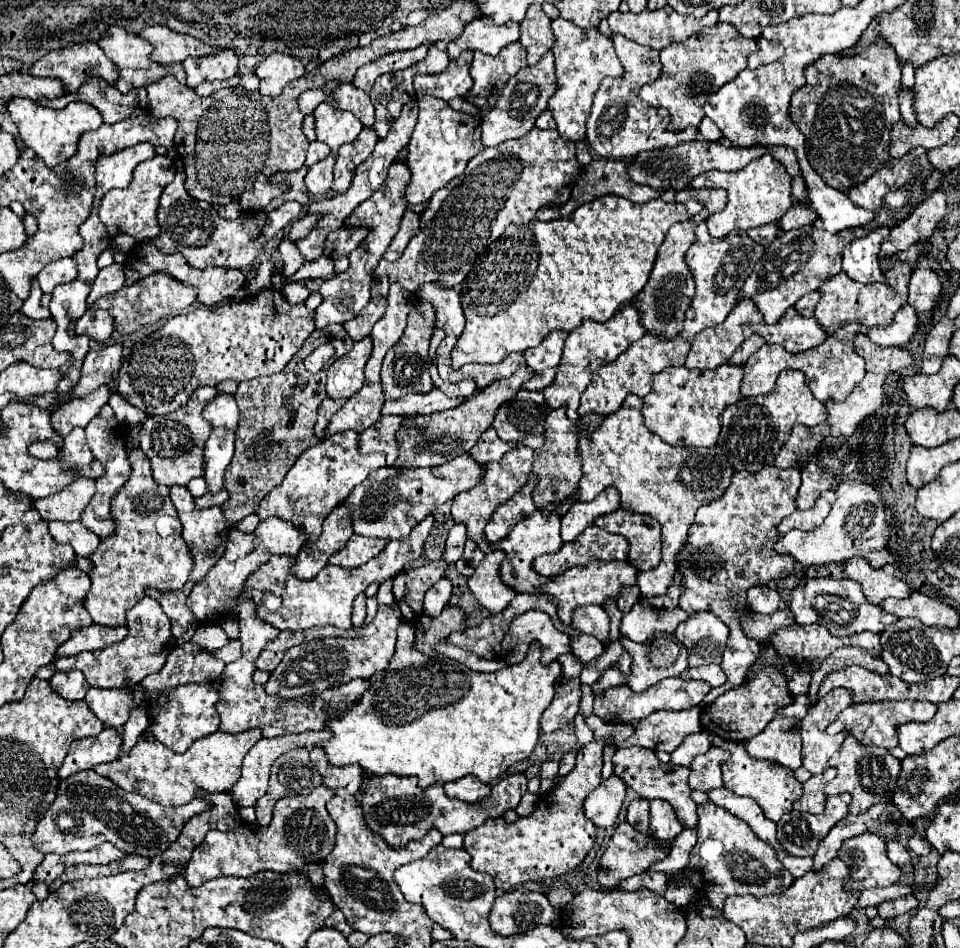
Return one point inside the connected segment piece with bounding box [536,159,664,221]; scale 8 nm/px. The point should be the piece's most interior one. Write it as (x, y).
(604, 176)

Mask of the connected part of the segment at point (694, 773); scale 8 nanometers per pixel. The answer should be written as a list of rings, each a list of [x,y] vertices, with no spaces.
[[[710,747],[706,753],[694,757],[690,765],[690,787],[702,793],[724,787],[722,765],[726,759],[730,759],[730,753],[722,747]]]

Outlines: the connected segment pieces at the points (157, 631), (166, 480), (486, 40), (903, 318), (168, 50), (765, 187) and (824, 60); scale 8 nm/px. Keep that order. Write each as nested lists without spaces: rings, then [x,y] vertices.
[[[144,597],[128,613],[128,635],[122,643],[100,651],[84,651],[74,657],[62,657],[54,663],[54,669],[56,671],[80,669],[92,687],[124,689],[124,687],[134,687],[146,675],[160,671],[166,665],[166,659],[174,647],[176,647],[176,639],[170,629],[170,619],[166,617],[158,601],[154,601],[152,597]]]
[[[198,387],[188,403],[184,407],[180,407],[174,413],[168,415],[156,415],[156,417],[148,417],[140,429],[140,449],[144,451],[144,455],[150,459],[152,463],[152,471],[154,471],[154,479],[162,485],[186,485],[190,479],[200,477],[202,475],[202,449],[204,443],[210,435],[210,423],[206,423],[206,419],[202,417],[202,409],[206,405],[206,401],[210,401],[210,397],[214,397],[218,391],[214,387]]]
[[[476,17],[474,21],[470,21],[464,27],[464,31],[458,39],[448,43],[446,53],[450,59],[456,59],[464,49],[478,49],[482,53],[496,55],[508,43],[518,41],[518,37],[520,37],[518,23],[510,21],[502,27],[498,27],[488,17]]]
[[[904,305],[896,317],[892,319],[890,325],[886,327],[874,327],[868,329],[868,339],[878,345],[880,349],[884,347],[904,347],[916,333],[918,329],[918,315],[912,305]]]
[[[162,25],[144,27],[138,35],[154,47],[150,59],[160,63],[160,65],[168,65],[168,63],[174,63],[174,61],[184,61],[188,55],[202,57],[202,55],[212,55],[214,53],[214,49],[210,45],[206,45],[204,41],[194,39],[190,35],[176,33],[168,27],[162,27]]]
[[[762,155],[760,159],[752,161],[740,171],[722,173],[722,171],[708,171],[702,175],[696,175],[690,185],[706,185],[710,189],[726,189],[728,203],[720,213],[714,213],[708,217],[706,225],[712,237],[724,237],[732,229],[752,229],[766,223],[778,223],[782,215],[792,207],[792,195],[790,195],[790,175],[782,165],[778,165],[770,155]]]
[[[878,37],[870,47],[854,55],[842,57],[840,53],[828,53],[820,57],[806,67],[808,83],[792,95],[790,117],[806,135],[806,155],[812,167],[834,189],[848,191],[858,181],[866,181],[890,159],[890,127],[900,121],[898,99],[894,97],[894,89],[898,89],[900,85],[900,63],[894,49],[886,45],[888,43]]]

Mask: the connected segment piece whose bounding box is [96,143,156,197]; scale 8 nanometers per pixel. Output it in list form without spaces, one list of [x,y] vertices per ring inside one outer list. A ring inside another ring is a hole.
[[[136,143],[112,155],[102,155],[96,161],[96,197],[102,197],[114,187],[128,187],[132,171],[138,163],[156,155],[152,143]]]

